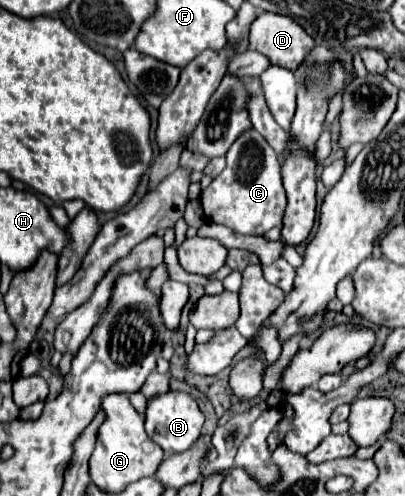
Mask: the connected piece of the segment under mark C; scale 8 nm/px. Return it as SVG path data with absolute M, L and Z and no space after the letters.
M252 128L244 132L226 154L226 168L208 188L202 190L200 204L204 216L214 224L224 224L240 234L262 236L274 226L282 226L286 194L282 188L280 158L266 140Z

